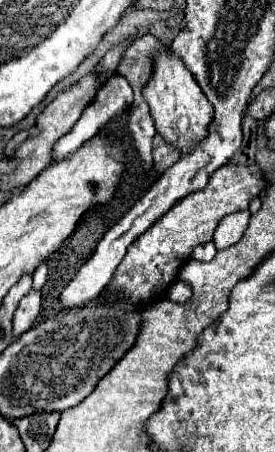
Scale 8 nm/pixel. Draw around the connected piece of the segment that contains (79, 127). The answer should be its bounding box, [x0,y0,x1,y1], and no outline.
[53,73,133,159]

